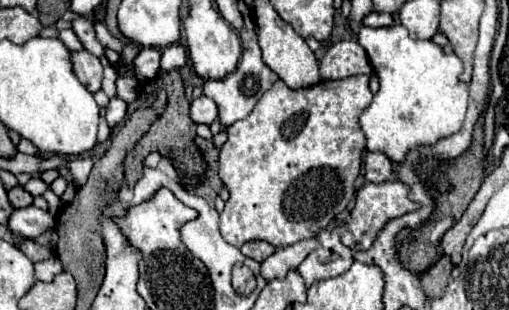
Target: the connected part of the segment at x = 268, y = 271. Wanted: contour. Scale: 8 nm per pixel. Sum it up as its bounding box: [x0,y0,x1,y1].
[262,238,320,280]

